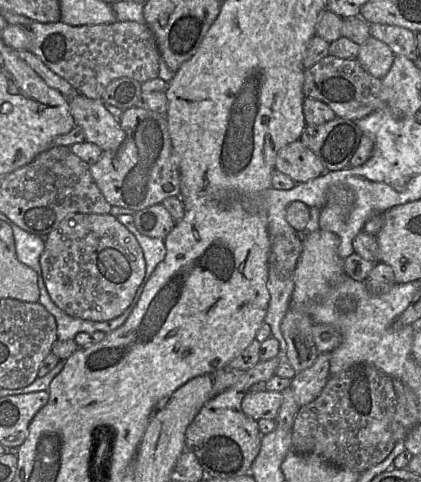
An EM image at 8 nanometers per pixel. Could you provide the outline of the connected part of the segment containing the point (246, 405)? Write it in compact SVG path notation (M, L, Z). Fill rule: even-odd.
M249 391L241 402L243 412L258 421L277 420L283 402L283 395L276 391Z

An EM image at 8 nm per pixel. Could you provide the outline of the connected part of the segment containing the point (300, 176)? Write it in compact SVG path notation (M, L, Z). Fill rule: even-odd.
M300 140L278 151L275 170L287 175L296 183L315 179L327 171L320 159Z

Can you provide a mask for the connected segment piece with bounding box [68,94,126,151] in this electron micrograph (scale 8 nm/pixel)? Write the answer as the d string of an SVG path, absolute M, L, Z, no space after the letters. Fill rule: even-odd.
M78 94L68 99L68 104L75 126L80 126L84 131L84 142L93 143L103 151L115 150L122 144L126 134L121 128L120 122L110 114L101 99L90 99Z

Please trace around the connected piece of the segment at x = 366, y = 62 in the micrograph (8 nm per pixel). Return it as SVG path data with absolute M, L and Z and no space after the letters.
M371 36L359 45L356 58L369 74L381 80L393 64L394 53L387 44Z

